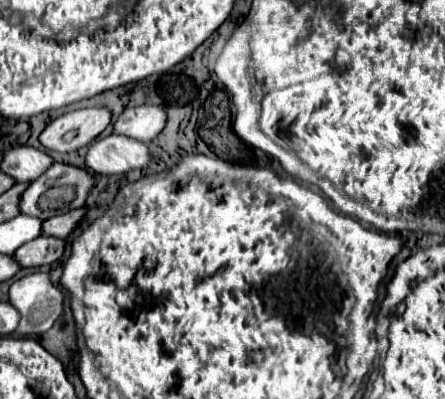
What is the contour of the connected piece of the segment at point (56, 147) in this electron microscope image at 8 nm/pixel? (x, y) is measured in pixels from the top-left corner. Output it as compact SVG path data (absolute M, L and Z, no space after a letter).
M105 107L79 109L51 121L47 129L39 135L39 141L51 151L69 153L89 145L89 141L101 135L109 125L111 125L109 109Z

